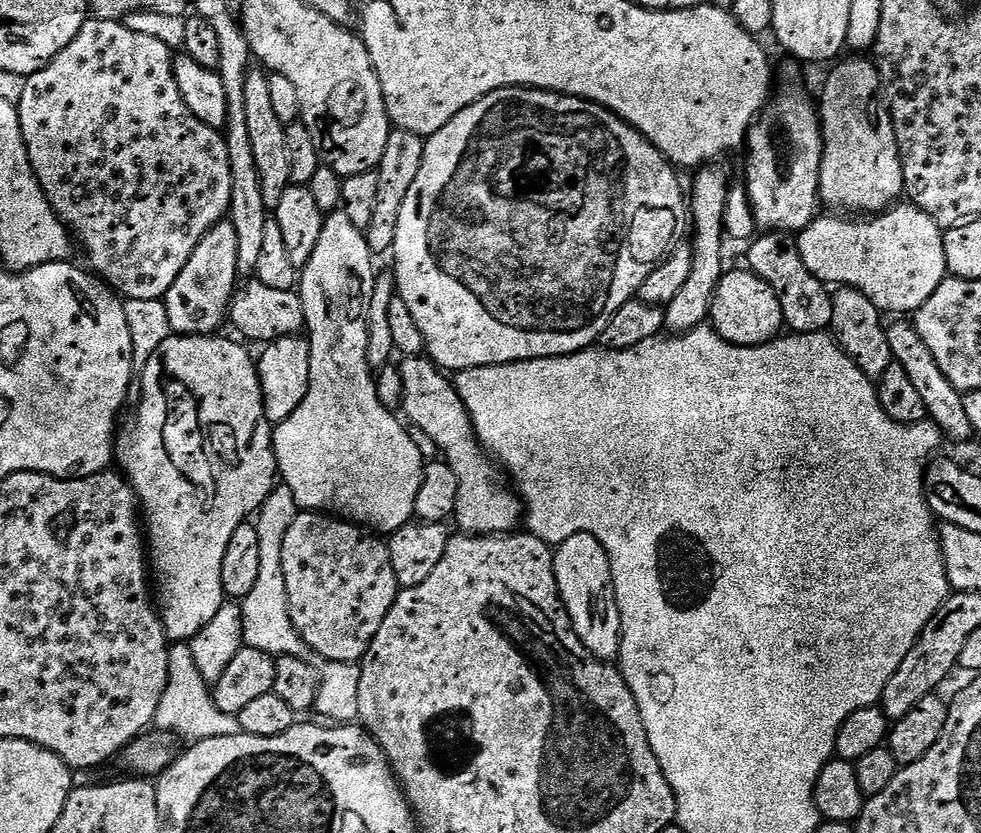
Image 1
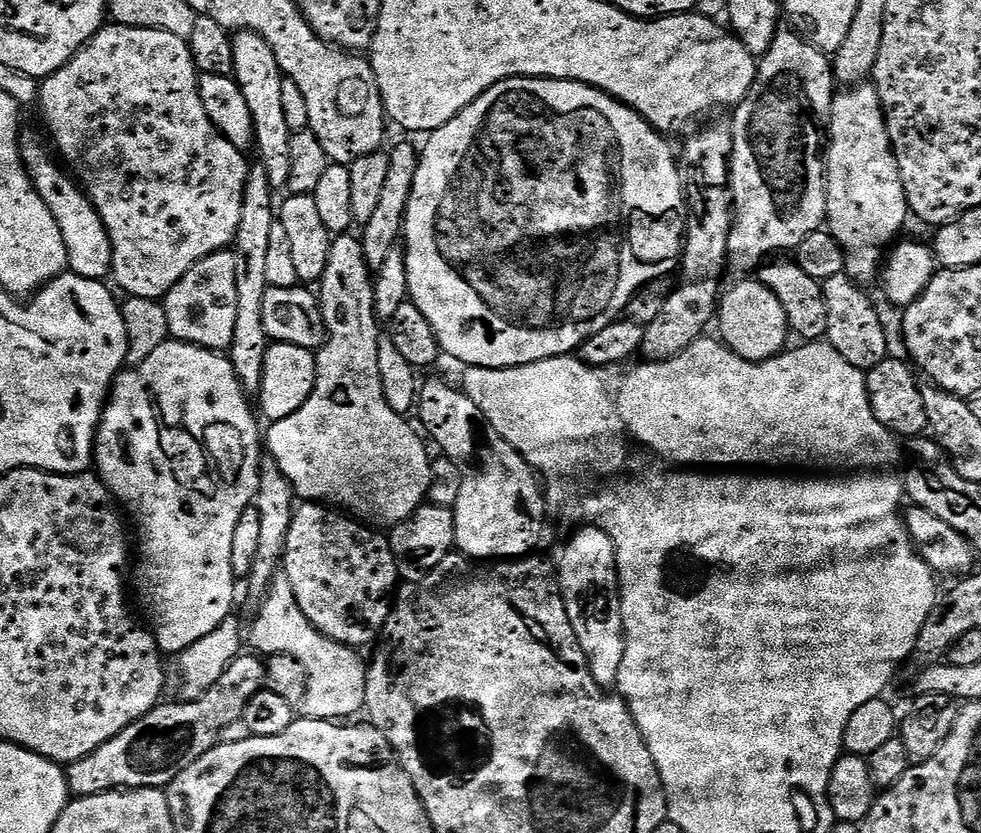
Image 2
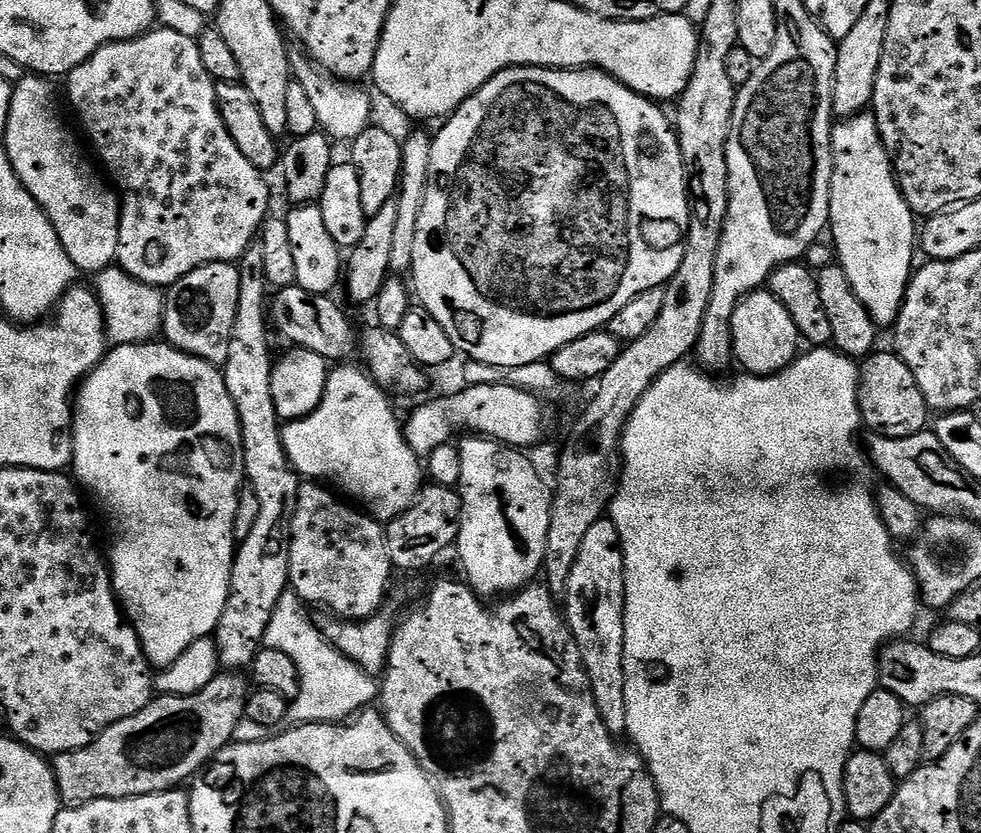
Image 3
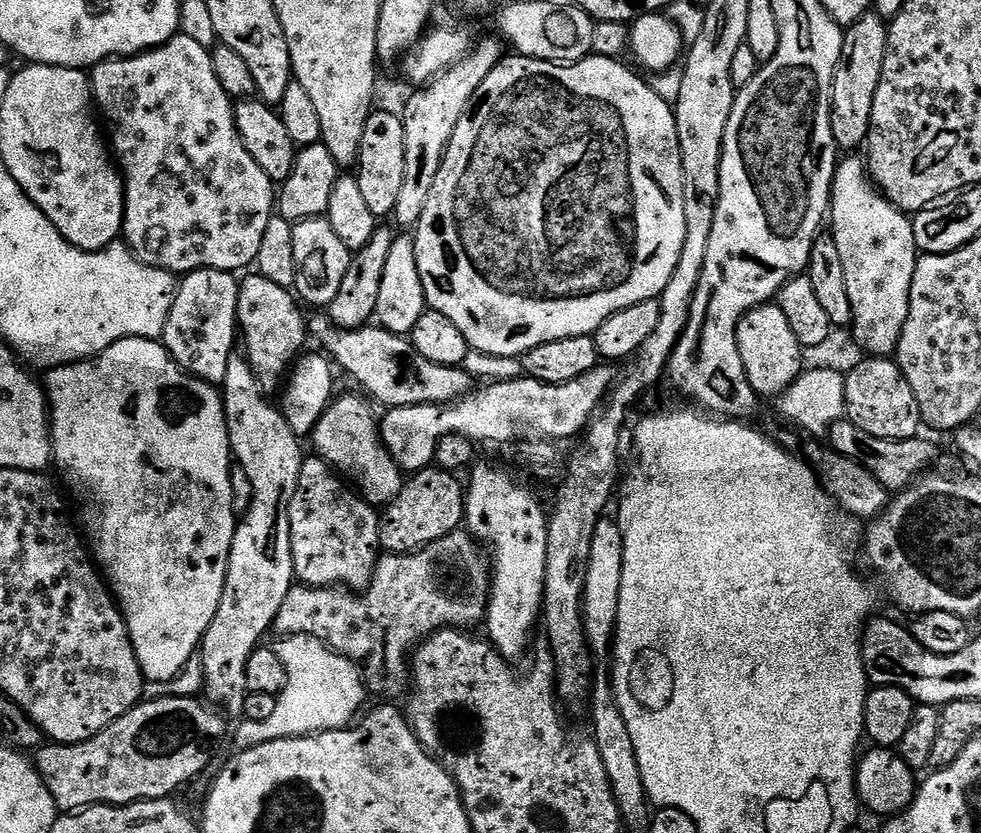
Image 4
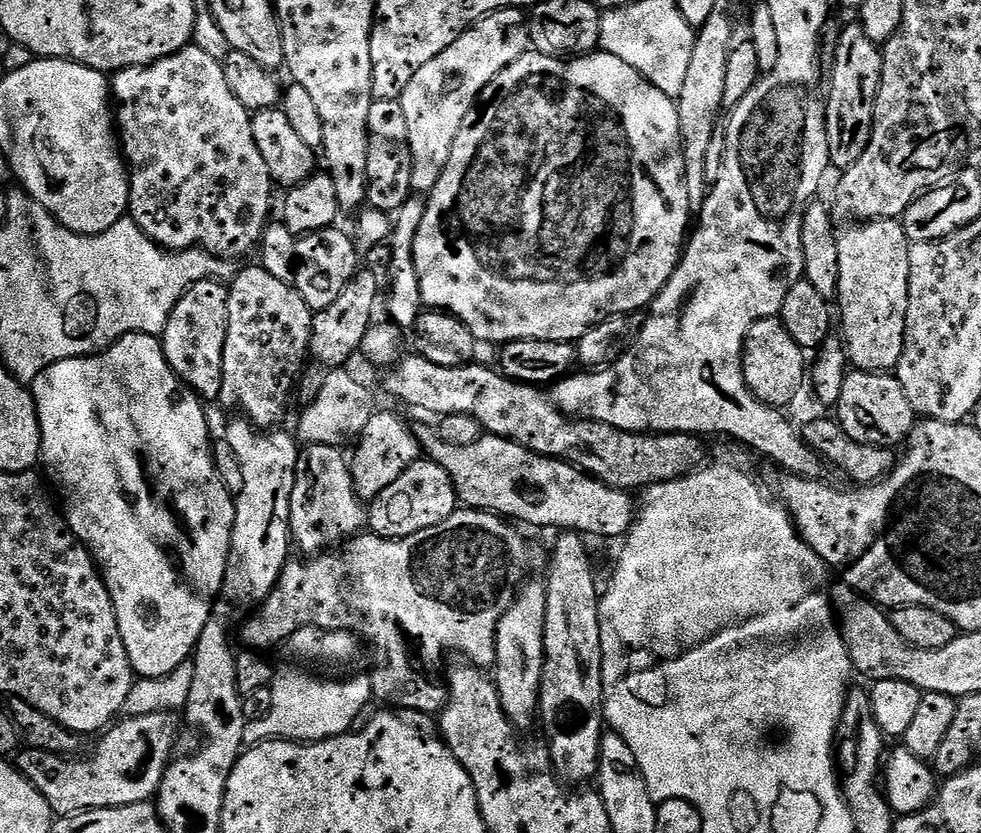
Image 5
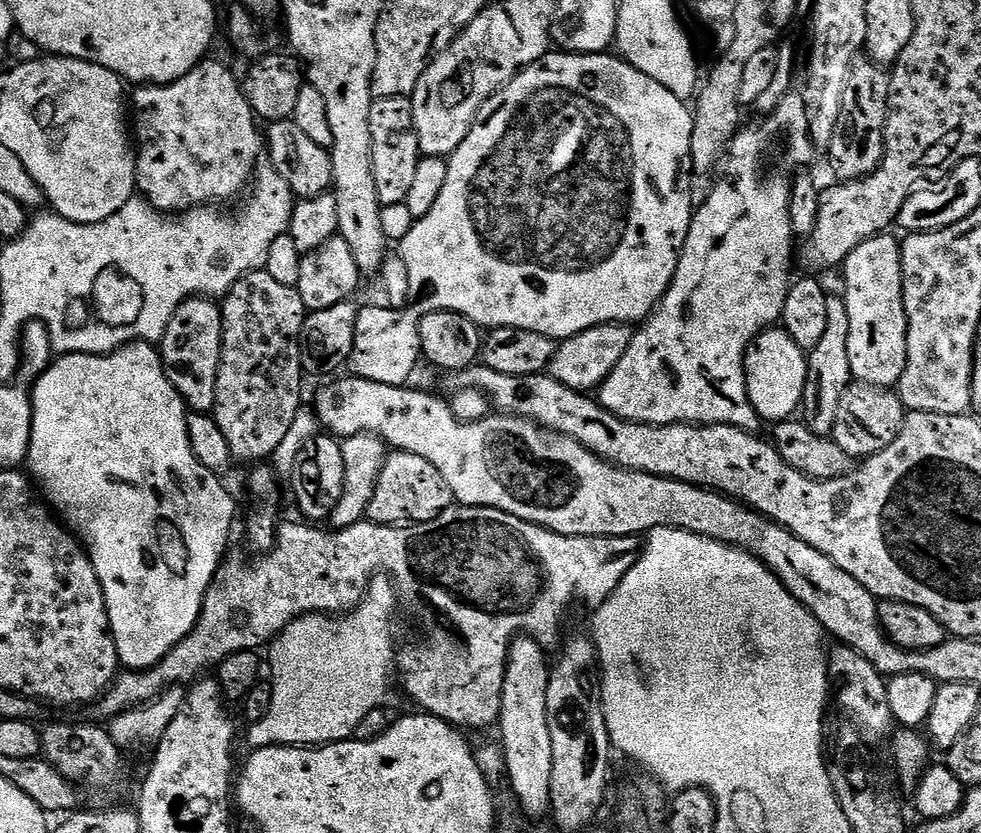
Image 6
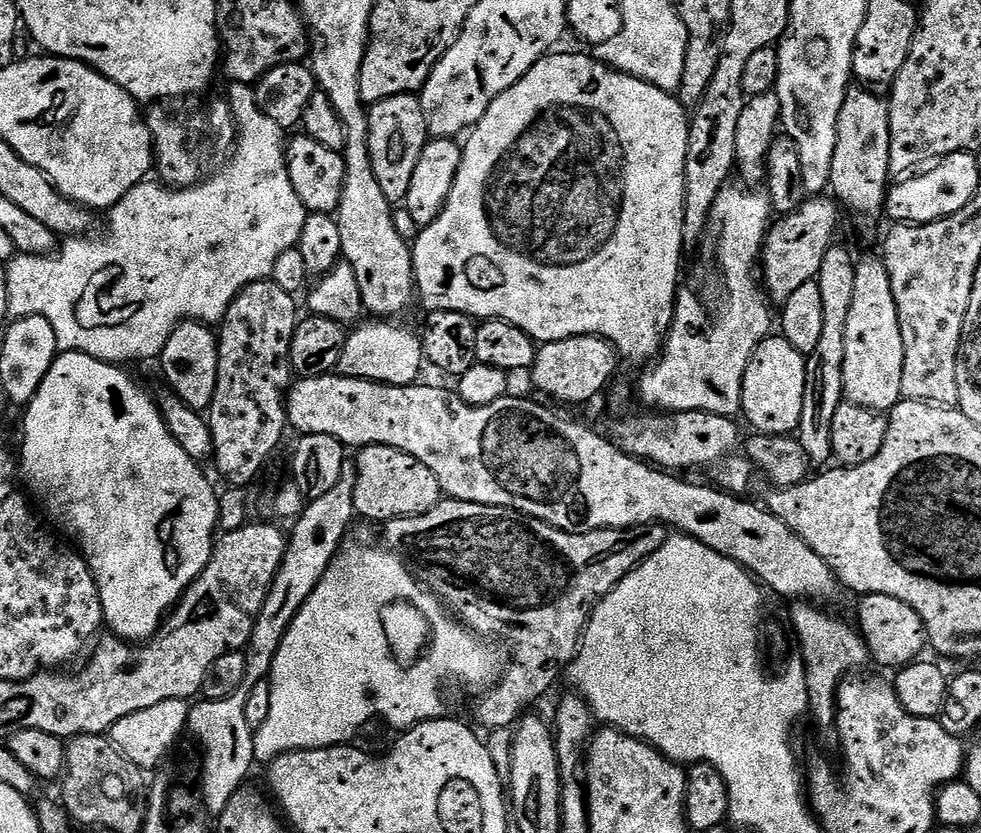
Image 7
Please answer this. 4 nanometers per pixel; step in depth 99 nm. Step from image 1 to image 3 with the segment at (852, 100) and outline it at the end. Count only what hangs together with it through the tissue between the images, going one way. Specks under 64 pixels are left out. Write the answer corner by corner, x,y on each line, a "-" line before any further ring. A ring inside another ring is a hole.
871,111
841,119
833,127
828,228
835,259
850,278
858,302
866,306
877,326
895,325
914,271
912,255
918,252
918,220
892,171
892,160

